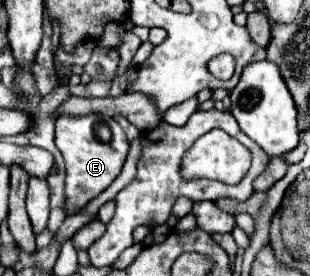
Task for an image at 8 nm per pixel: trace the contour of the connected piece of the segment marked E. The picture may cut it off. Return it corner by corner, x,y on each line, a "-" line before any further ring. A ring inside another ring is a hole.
95,112
87,116
71,116
61,114
55,120
55,146
61,150
69,174
69,182
65,182
65,194
67,214
73,214
77,208
83,208
91,198
95,198
99,192
103,192
121,172
123,162
129,152
129,140
123,132
123,128
109,116
99,116
-
101,128
111,130
111,140
103,142
99,136

